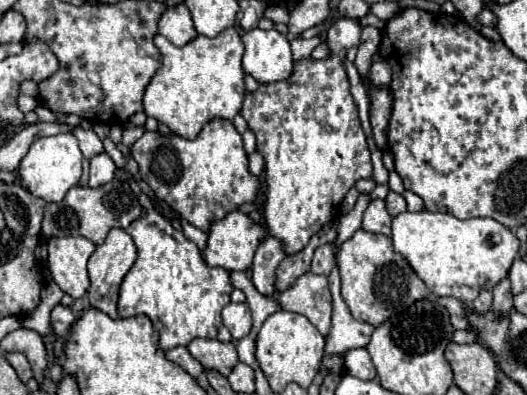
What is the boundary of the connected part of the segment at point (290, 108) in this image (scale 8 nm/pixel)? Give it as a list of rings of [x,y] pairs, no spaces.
[[[339,19],[333,21],[327,31],[327,45],[331,49],[331,57],[323,61],[301,59],[295,61],[293,73],[269,85],[259,85],[257,91],[245,93],[245,101],[241,107],[241,115],[245,117],[249,129],[257,137],[257,151],[265,159],[265,197],[263,197],[263,217],[267,225],[267,233],[283,243],[285,255],[299,253],[309,239],[323,229],[323,225],[331,223],[337,217],[337,209],[345,199],[345,193],[359,181],[369,179],[373,175],[371,155],[367,149],[367,141],[361,129],[361,121],[357,115],[357,105],[349,91],[349,79],[343,69],[345,51],[359,45],[361,25],[355,19]]]

